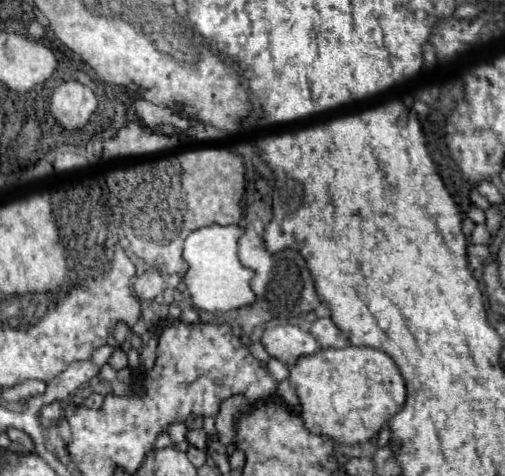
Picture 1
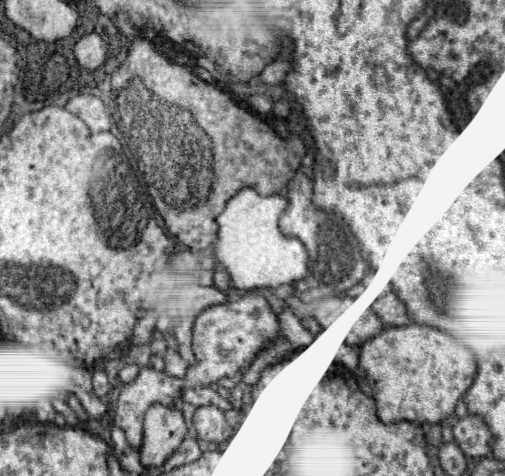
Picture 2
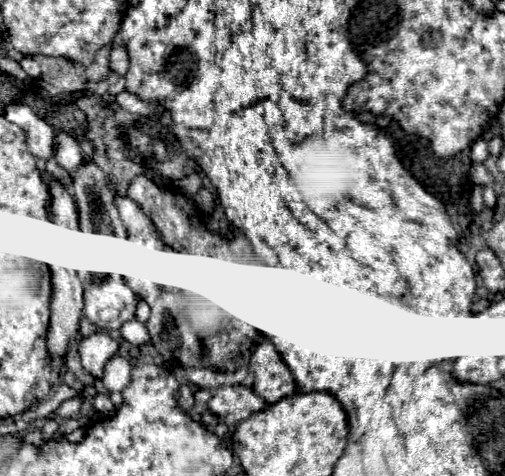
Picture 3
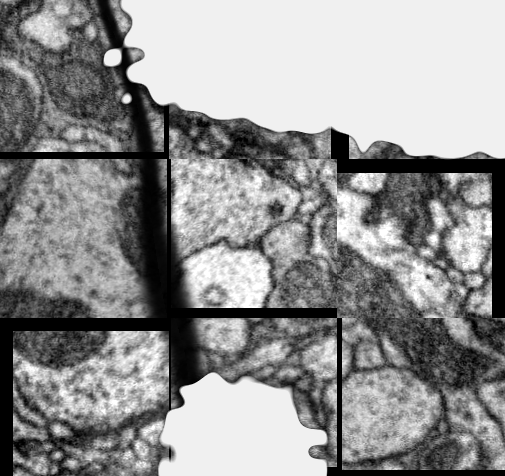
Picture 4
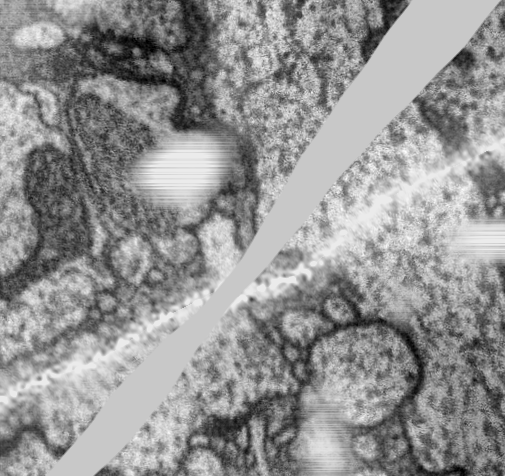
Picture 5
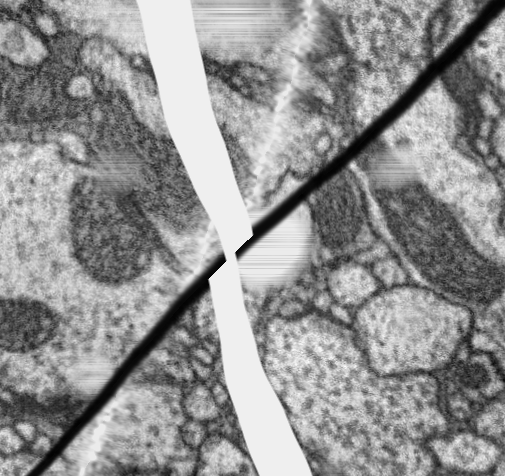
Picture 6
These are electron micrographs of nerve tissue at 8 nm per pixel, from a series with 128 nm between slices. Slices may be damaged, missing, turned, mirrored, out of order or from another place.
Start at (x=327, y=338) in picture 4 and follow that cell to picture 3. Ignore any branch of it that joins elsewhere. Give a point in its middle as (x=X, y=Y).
(x=231, y=405)

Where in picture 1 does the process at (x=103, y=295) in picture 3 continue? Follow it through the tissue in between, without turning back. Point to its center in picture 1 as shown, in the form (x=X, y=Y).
(x=148, y=285)

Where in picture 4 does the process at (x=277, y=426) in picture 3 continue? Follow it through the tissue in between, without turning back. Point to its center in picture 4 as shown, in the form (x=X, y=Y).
(x=382, y=413)

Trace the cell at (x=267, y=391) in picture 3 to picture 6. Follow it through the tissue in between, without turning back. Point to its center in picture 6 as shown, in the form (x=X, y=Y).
(x=390, y=273)

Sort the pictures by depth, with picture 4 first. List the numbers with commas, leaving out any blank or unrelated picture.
4, 6, 2, 1, 5, 3

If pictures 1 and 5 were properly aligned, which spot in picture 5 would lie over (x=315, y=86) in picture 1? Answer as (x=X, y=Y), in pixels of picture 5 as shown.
(x=279, y=21)

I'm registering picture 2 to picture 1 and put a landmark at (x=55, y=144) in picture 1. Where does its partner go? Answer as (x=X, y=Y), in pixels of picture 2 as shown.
(x=72, y=84)

